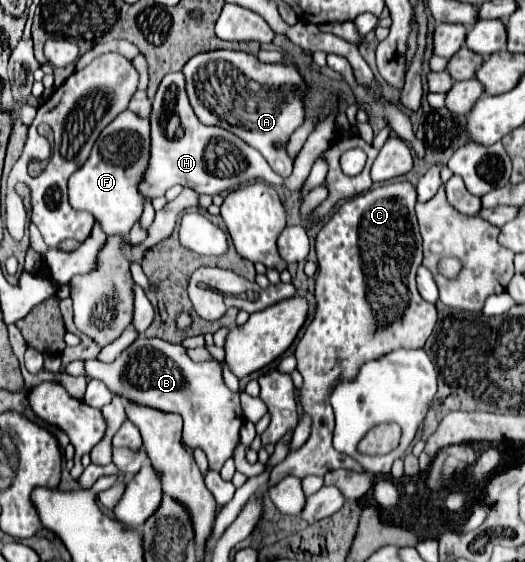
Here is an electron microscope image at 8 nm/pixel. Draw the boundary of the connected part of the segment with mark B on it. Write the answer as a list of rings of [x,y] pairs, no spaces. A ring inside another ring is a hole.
[[[138,334],[138,338],[110,364],[86,360],[86,372],[90,378],[102,380],[112,394],[128,402],[164,412],[178,412],[183,420],[183,442],[206,452],[210,470],[220,470],[240,444],[240,428],[244,424],[240,394],[224,384],[222,364],[216,360],[196,364],[188,358],[184,346]]]

